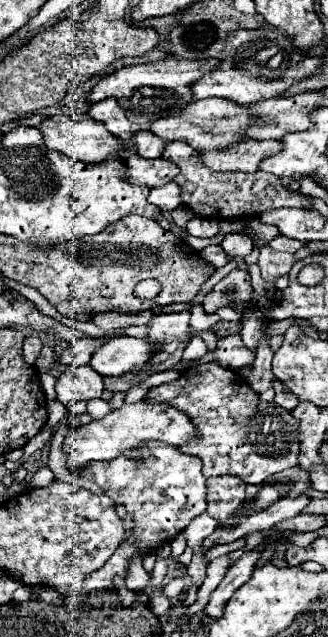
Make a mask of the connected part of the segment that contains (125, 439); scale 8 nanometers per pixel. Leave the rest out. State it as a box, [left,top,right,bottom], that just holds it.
[62,400,196,474]

